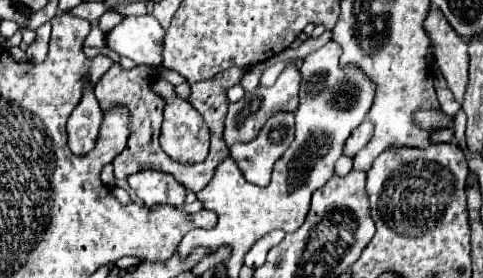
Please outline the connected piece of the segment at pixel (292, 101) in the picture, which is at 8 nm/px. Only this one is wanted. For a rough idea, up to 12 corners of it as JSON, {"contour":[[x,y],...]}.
{"contour":[[288,63],[278,81],[230,103],[224,141],[255,139],[276,111],[298,107],[302,75]]}

